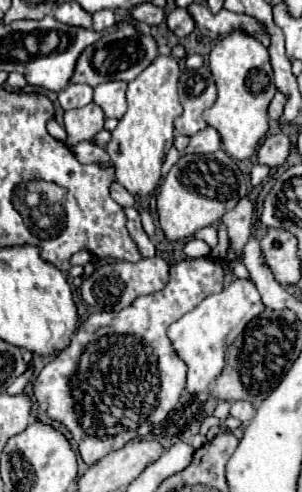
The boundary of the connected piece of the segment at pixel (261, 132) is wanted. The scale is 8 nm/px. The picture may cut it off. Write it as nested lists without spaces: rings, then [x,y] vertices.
[[[235,31],[231,35],[225,35],[213,47],[209,55],[209,67],[219,95],[217,101],[203,113],[203,119],[207,121],[207,125],[217,129],[223,149],[233,159],[249,159],[257,151],[259,141],[269,131],[267,107],[277,91],[277,87],[273,85],[267,49],[253,37]]]

